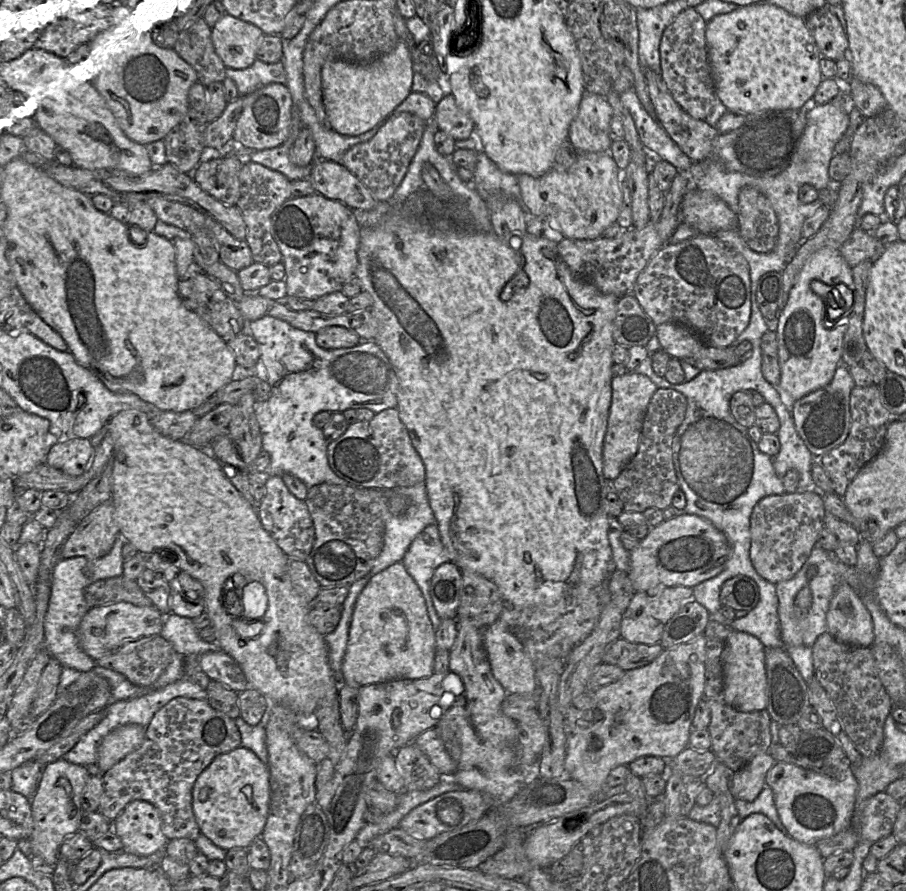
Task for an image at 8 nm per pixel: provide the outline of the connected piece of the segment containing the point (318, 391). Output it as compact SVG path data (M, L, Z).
M273 316L248 322L245 332L251 334L259 346L261 379L267 381L272 389L269 400L255 401L254 404L262 435L262 449L271 457L263 477L288 473L299 478L308 488L321 483L348 485L331 469L327 456L329 442L322 429L313 424L313 418L321 411L341 413L347 409L367 408L377 414L388 408L396 408L399 381L388 357L375 341L361 340L351 348L323 349L316 342L316 333L295 328Z

